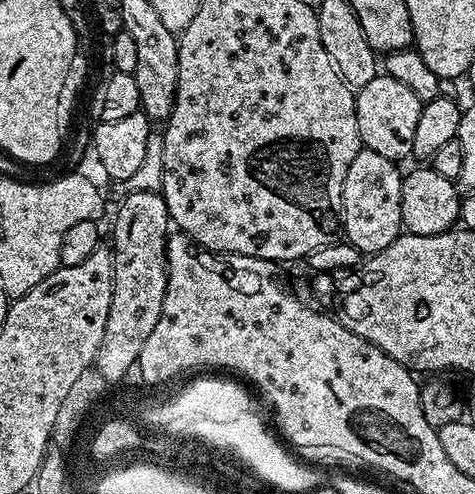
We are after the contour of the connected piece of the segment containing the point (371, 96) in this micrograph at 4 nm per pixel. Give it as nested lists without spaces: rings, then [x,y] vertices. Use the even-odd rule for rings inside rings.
[[[388,72],[376,74],[369,84],[358,87],[355,94],[355,111],[359,141],[366,149],[381,152],[392,160],[408,157],[413,148],[413,135],[417,133],[417,120],[423,111],[423,103],[417,92]]]

